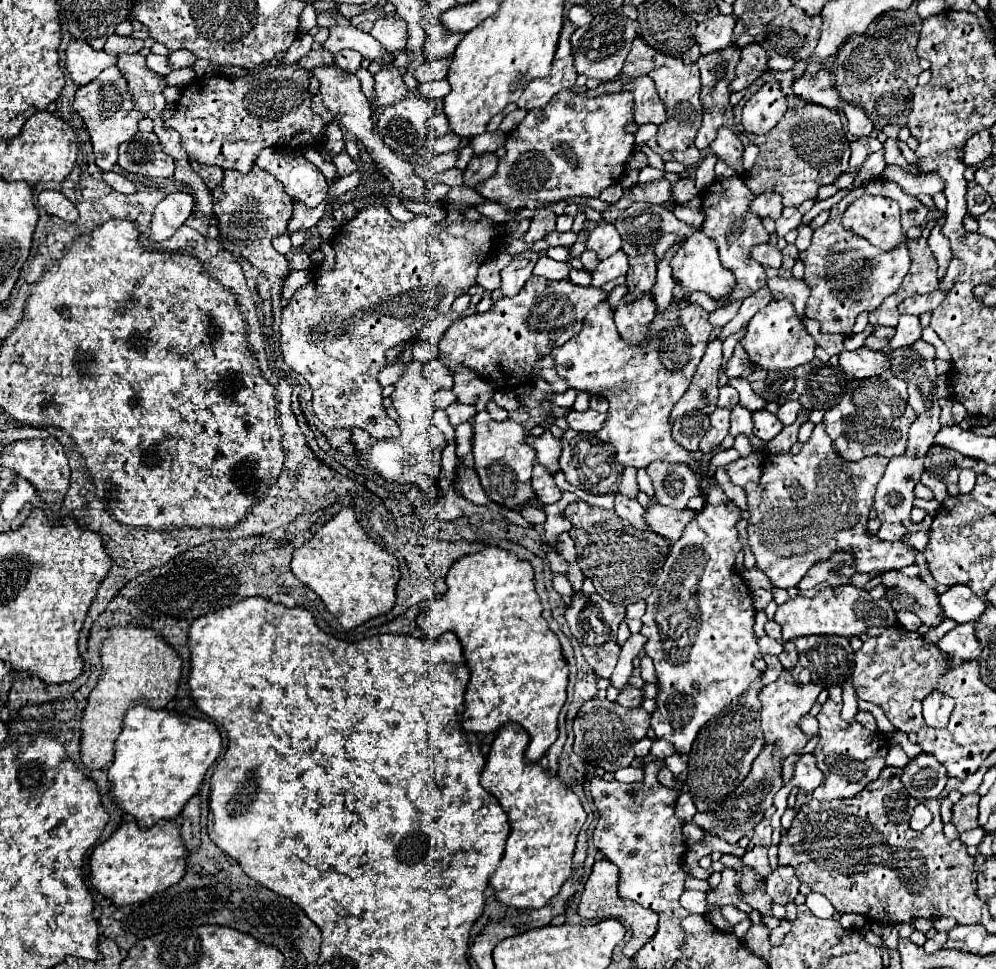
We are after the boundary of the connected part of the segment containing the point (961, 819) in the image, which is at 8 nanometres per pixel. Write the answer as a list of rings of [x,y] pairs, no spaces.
[[[972,793],[972,795],[964,795],[954,805],[952,823],[956,825],[956,829],[960,833],[978,827],[978,801],[980,801],[980,795],[978,793]]]

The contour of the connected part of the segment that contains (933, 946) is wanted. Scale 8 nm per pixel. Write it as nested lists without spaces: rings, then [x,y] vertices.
[[[937,932],[932,939],[926,941],[926,945],[923,946],[928,953],[934,953],[934,951],[940,951],[946,943],[946,932]]]

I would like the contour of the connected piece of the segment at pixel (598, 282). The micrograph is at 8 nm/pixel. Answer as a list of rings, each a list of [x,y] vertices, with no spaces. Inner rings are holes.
[[[616,251],[612,257],[600,261],[600,265],[592,271],[592,287],[602,287],[604,283],[626,275],[628,265],[628,255],[624,251]]]

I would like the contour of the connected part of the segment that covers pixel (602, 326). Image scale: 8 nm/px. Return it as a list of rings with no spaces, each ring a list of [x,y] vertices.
[[[674,299],[666,313],[656,313],[648,329],[648,341],[644,345],[628,345],[616,331],[608,301],[602,301],[588,313],[580,335],[554,349],[552,359],[558,375],[564,377],[576,391],[590,391],[608,399],[608,421],[596,435],[604,443],[616,447],[616,461],[620,465],[646,469],[658,459],[684,463],[694,473],[700,473],[702,461],[684,447],[676,445],[668,419],[672,407],[686,393],[692,375],[696,373],[710,333],[712,325],[702,307],[694,303],[680,305],[680,301]]]

